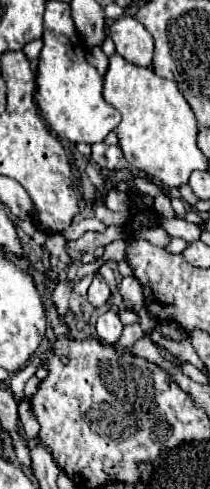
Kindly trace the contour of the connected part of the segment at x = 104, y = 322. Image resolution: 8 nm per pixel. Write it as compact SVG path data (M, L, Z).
M106 311L104 315L100 315L98 317L98 321L96 321L96 331L98 331L98 337L104 341L104 343L110 343L110 345L114 345L118 339L120 339L120 335L122 335L122 321L120 321L120 317L118 317L118 313L116 311Z

